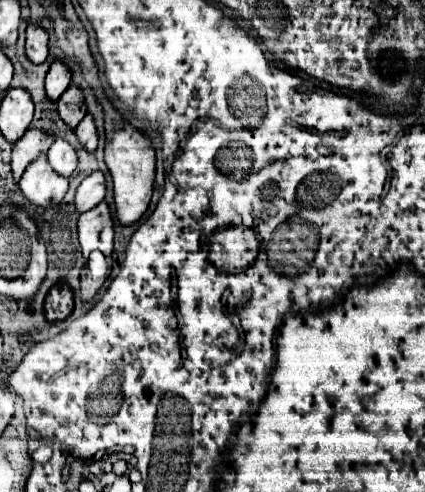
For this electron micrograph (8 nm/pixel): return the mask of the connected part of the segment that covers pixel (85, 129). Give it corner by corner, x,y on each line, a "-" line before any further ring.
86,114
84,120
76,126
76,136
78,136
78,142
86,148
86,152
88,152
88,154
94,154
96,144
98,144
98,136
96,136
94,120
92,120
90,114

